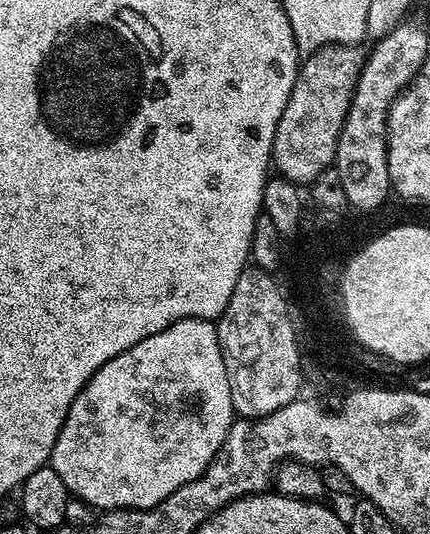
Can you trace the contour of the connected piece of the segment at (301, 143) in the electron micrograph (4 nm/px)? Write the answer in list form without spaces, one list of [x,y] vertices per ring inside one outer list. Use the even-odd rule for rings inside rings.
[[[336,44],[310,53],[302,63],[299,76],[289,94],[289,102],[285,102],[285,114],[281,114],[281,122],[277,122],[277,134],[273,138],[273,168],[274,171],[279,171],[276,173],[282,179],[291,184],[310,186],[322,172],[328,171],[334,165],[337,138],[341,134],[341,126],[345,126],[345,114],[349,114],[357,78],[363,69],[365,52],[361,49],[362,47],[353,44]]]

